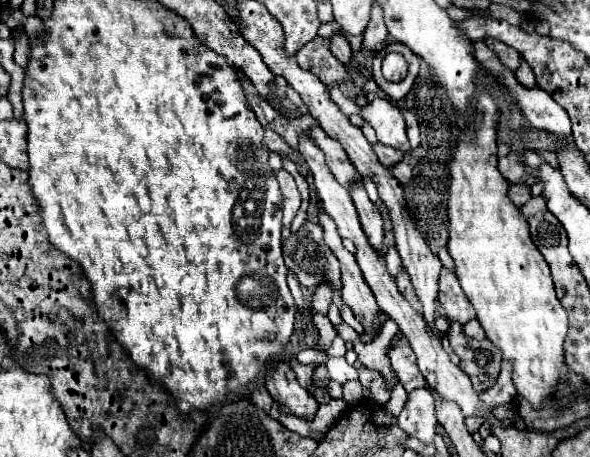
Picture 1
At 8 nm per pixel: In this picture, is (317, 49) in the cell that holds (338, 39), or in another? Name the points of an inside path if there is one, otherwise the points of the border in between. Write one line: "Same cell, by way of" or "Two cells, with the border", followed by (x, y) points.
Two cells, with the border (329, 40), (331, 53), (343, 65), (349, 67)

